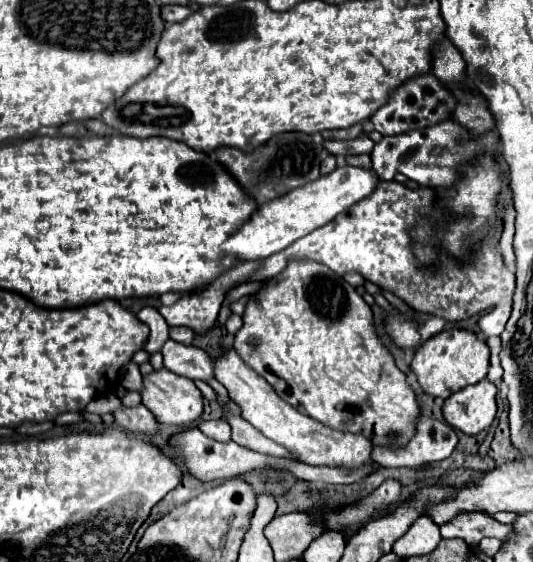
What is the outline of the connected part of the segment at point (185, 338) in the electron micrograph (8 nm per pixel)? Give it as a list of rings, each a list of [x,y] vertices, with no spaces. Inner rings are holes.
[[[180,326],[180,328],[170,328],[170,338],[180,342],[180,344],[192,344],[192,338],[194,338],[194,332],[186,326]]]

